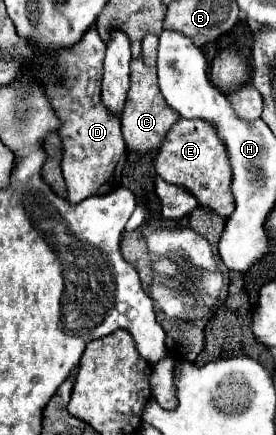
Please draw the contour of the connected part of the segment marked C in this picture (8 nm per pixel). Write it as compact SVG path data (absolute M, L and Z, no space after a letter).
M139 59L131 61L131 89L129 89L129 99L125 105L125 111L121 115L121 129L123 129L123 139L129 151L135 151L139 155L145 155L161 145L165 139L167 131L171 125L179 119L179 113L169 109L165 105L165 99L161 97L159 85L157 85L157 71L155 67L145 67L145 63Z

